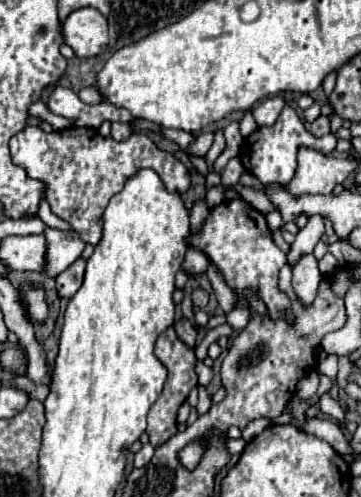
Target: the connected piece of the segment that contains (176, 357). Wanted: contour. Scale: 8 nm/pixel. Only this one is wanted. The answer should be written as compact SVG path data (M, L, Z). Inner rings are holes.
M168 327L156 341L156 357L166 365L168 369L168 379L164 385L164 391L160 393L158 401L152 405L150 413L148 413L148 429L146 433L150 435L150 443L154 447L160 447L166 439L170 439L176 433L176 413L178 407L186 401L188 393L192 387L198 385L198 377L194 373L194 365L196 365L196 355L178 339L174 327Z

